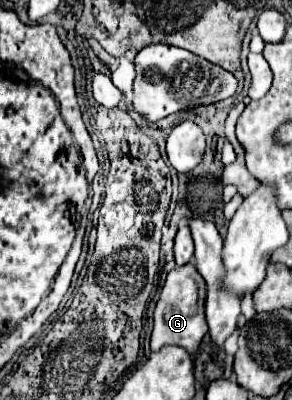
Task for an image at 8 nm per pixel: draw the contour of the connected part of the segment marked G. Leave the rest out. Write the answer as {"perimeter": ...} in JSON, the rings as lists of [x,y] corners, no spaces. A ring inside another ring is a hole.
{"perimeter":[[[186,263],[168,273],[166,283],[162,287],[160,299],[154,309],[154,331],[150,349],[158,351],[166,345],[178,345],[186,349],[192,357],[196,357],[202,337],[206,335],[206,319],[204,319],[204,301],[206,301],[206,283],[194,263]]]}

